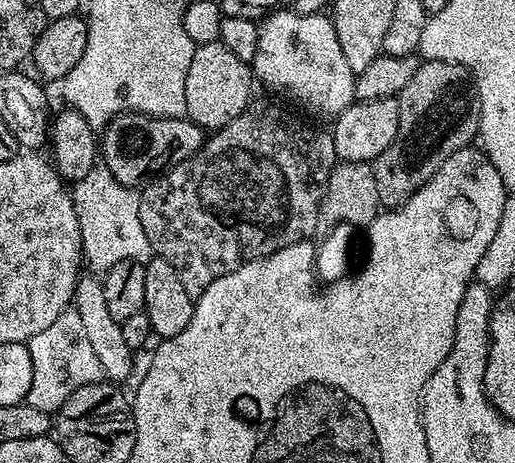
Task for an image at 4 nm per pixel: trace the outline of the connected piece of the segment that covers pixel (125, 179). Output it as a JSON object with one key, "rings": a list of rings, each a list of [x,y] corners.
{"rings":[[[125,112],[116,116],[103,129],[102,139],[98,148],[102,153],[102,164],[114,174],[114,178],[122,186],[143,189],[157,176],[164,175],[174,166],[181,164],[186,158],[190,158],[203,146],[206,139],[205,129],[198,127],[193,120],[178,116],[144,116],[141,112]]]}

